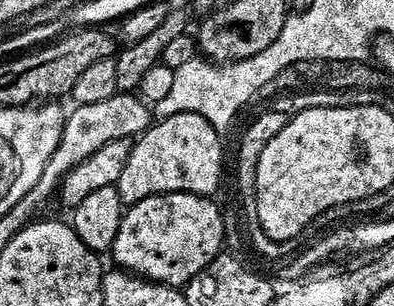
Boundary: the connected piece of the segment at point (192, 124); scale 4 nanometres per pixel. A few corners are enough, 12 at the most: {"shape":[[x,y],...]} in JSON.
{"shape":[[204,116],[152,121],[115,182],[124,207],[214,195],[223,138]]}

